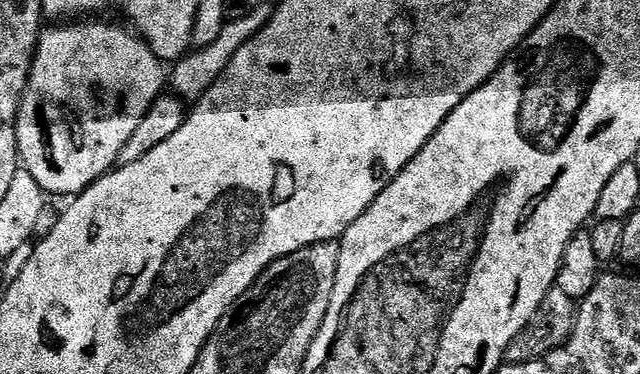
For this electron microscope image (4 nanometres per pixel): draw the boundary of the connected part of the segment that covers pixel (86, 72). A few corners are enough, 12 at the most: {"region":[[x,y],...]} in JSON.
{"region":[[117,24],[46,27],[17,112],[43,192],[117,164],[167,68]]}

